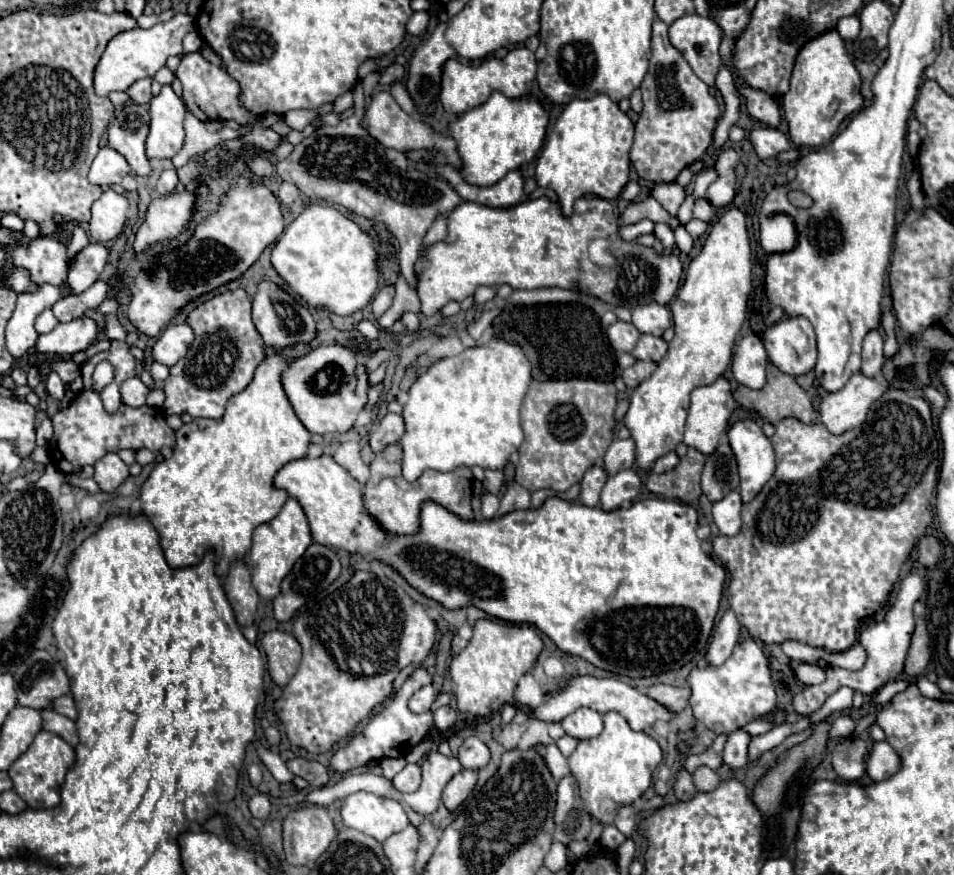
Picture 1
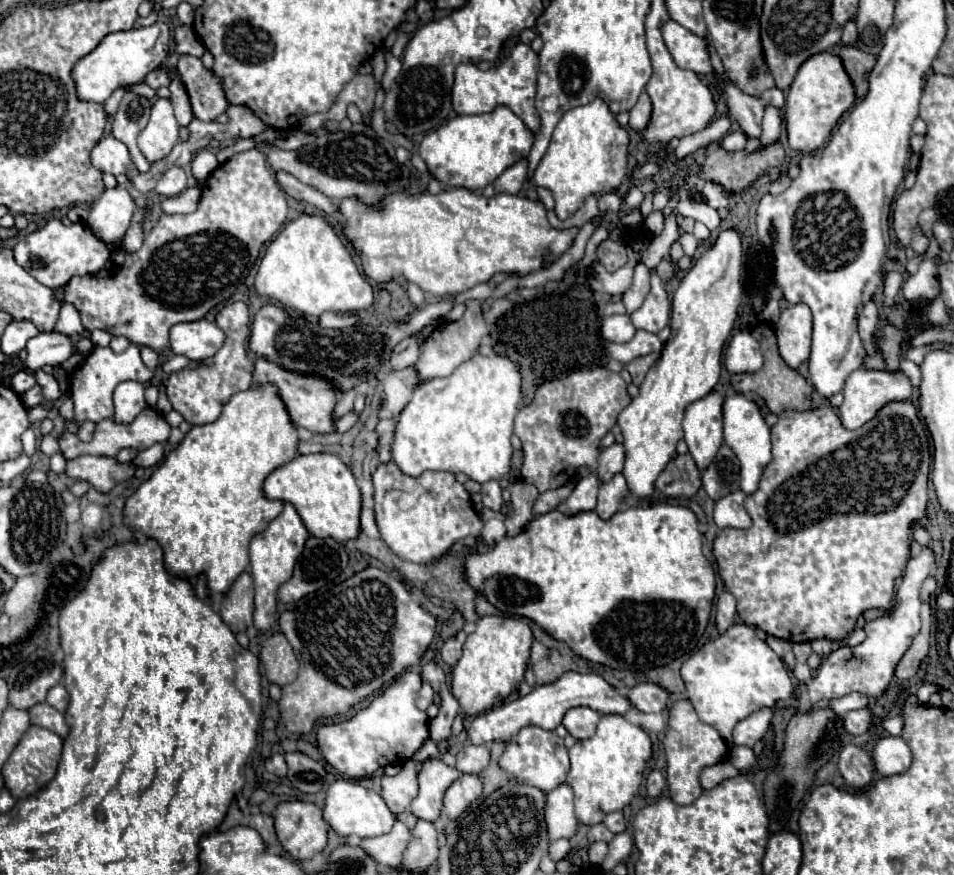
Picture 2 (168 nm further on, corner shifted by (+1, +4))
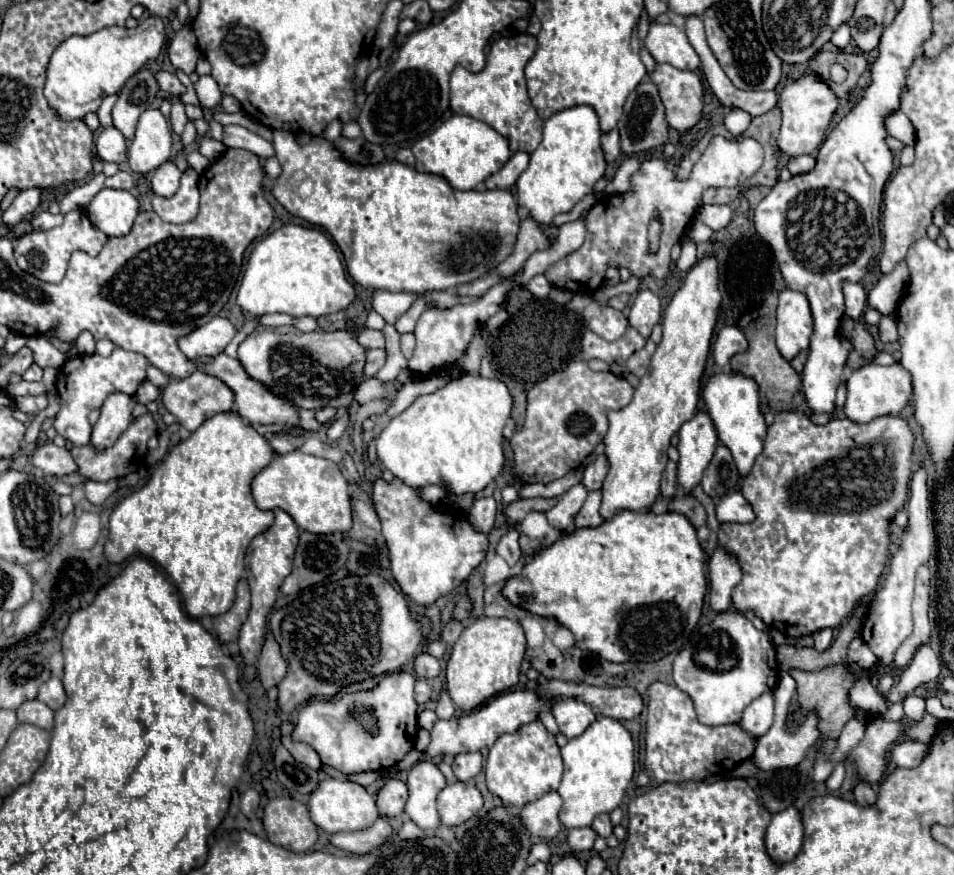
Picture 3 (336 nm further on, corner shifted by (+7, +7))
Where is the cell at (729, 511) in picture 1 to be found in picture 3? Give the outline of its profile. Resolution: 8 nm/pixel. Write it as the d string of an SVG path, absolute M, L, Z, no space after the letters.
M732 490L724 494L716 504L716 518L718 522L738 522L746 524L754 520L754 512L750 504L744 500L740 490Z

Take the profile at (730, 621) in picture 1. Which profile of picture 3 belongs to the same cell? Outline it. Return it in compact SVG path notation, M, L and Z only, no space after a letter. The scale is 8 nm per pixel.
M716 548L708 562L708 576L710 576L710 606L714 612L726 612L730 608L730 592L742 578L740 566L722 548Z

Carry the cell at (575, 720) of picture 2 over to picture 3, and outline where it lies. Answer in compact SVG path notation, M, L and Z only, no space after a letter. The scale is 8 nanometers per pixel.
M572 698L558 700L552 708L552 714L560 726L560 732L566 738L580 736L596 720L590 706L586 706L580 700L572 700Z

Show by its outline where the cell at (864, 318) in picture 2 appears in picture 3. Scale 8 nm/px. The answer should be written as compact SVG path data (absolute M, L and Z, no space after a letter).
M844 284L844 300L846 300L846 316L852 320L860 320L866 310L868 296L862 284Z

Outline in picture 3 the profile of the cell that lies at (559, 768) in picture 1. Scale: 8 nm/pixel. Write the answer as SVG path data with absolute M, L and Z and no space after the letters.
M542 722L520 726L512 734L504 734L496 740L488 754L488 790L502 798L504 804L522 808L524 804L538 800L546 792L558 790L562 778L562 756L554 734L550 734Z

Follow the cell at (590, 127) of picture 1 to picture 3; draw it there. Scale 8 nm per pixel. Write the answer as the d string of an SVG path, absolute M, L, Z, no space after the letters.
M592 106L566 108L544 122L544 138L516 182L518 204L524 206L538 224L550 224L556 214L572 210L576 202L592 192L594 182L606 174L608 162L600 138L602 130Z

